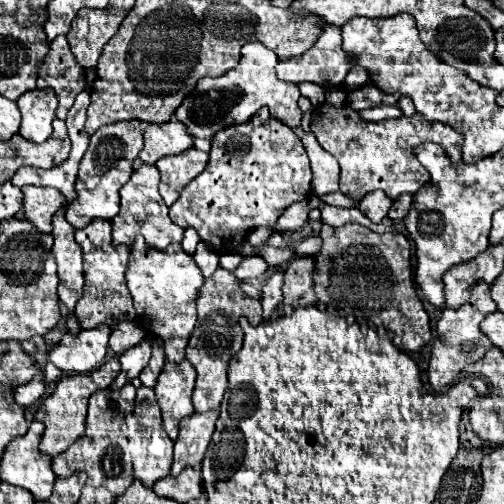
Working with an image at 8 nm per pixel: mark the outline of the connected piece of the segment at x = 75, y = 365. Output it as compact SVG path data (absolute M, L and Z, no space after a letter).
M80 328L78 334L66 332L62 340L52 346L50 362L64 372L90 372L104 362L108 338L110 328Z

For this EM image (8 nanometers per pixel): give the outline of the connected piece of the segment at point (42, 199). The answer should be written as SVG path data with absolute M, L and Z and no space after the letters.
M24 186L24 218L32 222L40 232L50 234L52 232L52 216L56 210L60 210L60 204L64 204L64 196L56 192L56 188L44 188L44 186Z

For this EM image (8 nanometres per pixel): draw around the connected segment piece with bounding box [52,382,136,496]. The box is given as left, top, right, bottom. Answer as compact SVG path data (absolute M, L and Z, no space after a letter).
M128 382L120 390L96 390L88 400L88 420L86 432L80 442L72 444L66 452L52 458L52 470L56 476L70 476L72 472L86 472L90 486L104 486L110 492L124 492L128 484L134 480L132 476L132 460L126 452L128 438L124 434L124 418L134 412L136 388Z

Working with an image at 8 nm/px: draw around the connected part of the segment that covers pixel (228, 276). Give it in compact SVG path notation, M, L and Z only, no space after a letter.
M218 268L210 278L204 280L204 286L198 292L198 322L190 336L186 358L194 364L198 378L196 388L192 394L192 404L196 412L218 410L224 390L228 388L228 364L230 358L240 350L242 344L242 328L238 326L238 316L246 316L252 324L260 324L262 318L262 304L260 300L248 298L236 284L236 276L224 268Z

